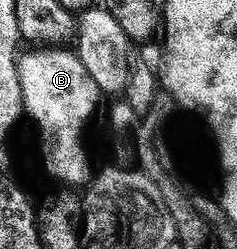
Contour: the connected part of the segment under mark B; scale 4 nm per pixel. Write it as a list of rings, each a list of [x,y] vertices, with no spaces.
[[[48,47],[30,50],[26,54],[23,52],[17,60],[23,108],[27,116],[33,118],[36,127],[44,125],[54,133],[54,137],[72,141],[76,135],[76,115],[86,115],[92,119],[97,114],[99,101],[102,101],[101,91],[73,50]]]

